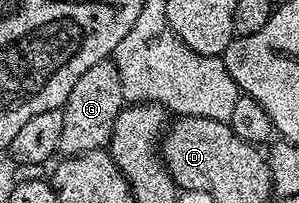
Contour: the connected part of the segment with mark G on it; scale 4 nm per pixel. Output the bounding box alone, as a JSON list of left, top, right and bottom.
[58,59,127,158]

